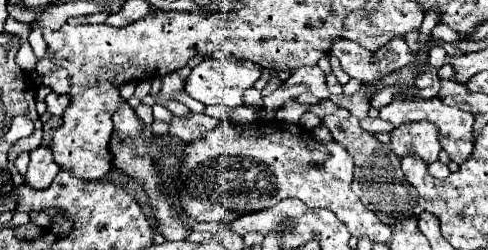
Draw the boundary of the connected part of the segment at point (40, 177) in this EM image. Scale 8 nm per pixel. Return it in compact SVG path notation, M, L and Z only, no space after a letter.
M36 147L30 151L30 163L26 171L26 183L32 187L48 187L54 177L58 175L60 167L56 167L56 161L52 159L50 147Z

